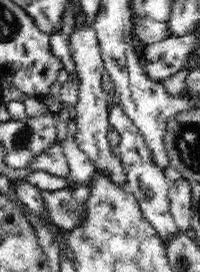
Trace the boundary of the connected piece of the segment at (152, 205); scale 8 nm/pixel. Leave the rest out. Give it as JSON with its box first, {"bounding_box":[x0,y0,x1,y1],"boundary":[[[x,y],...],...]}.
{"bounding_box":[108,105,181,242],"boundary":[[[114,105],[108,111],[108,122],[120,135],[121,141],[113,151],[121,156],[123,167],[128,177],[128,190],[136,197],[143,215],[152,223],[161,239],[168,242],[168,236],[181,232],[174,224],[174,217],[170,213],[169,190],[170,182],[164,176],[164,171],[152,161],[152,153],[146,146],[143,136],[136,125],[128,118],[121,105]]]}

